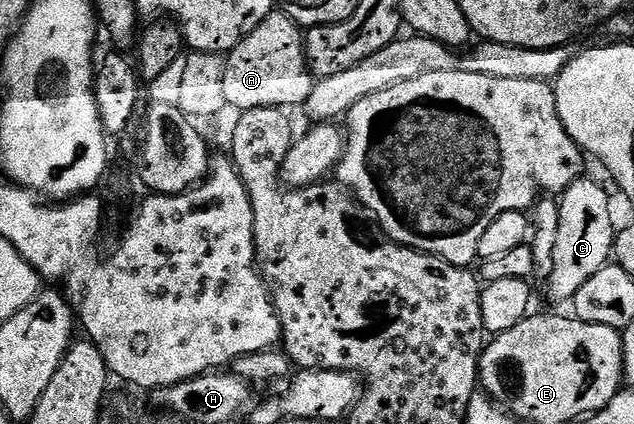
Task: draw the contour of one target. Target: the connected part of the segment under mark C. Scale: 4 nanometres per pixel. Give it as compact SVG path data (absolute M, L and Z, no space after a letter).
M581 177L563 192L560 204L560 224L558 242L554 245L554 265L546 276L548 291L556 299L571 301L598 273L598 269L609 266L614 255L614 226L612 227L612 207L608 195L589 177Z

